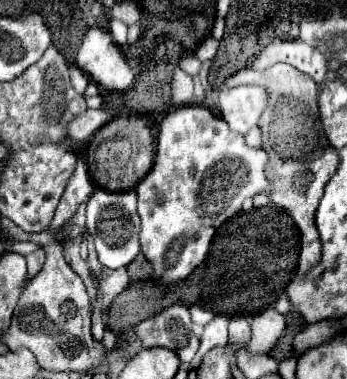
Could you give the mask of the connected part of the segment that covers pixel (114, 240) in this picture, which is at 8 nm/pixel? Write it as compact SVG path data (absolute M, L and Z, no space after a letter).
M96 189L88 201L86 209L86 227L96 243L98 261L108 269L120 269L134 261L140 253L138 231L140 231L140 217L136 213L136 193L134 191L106 191Z

